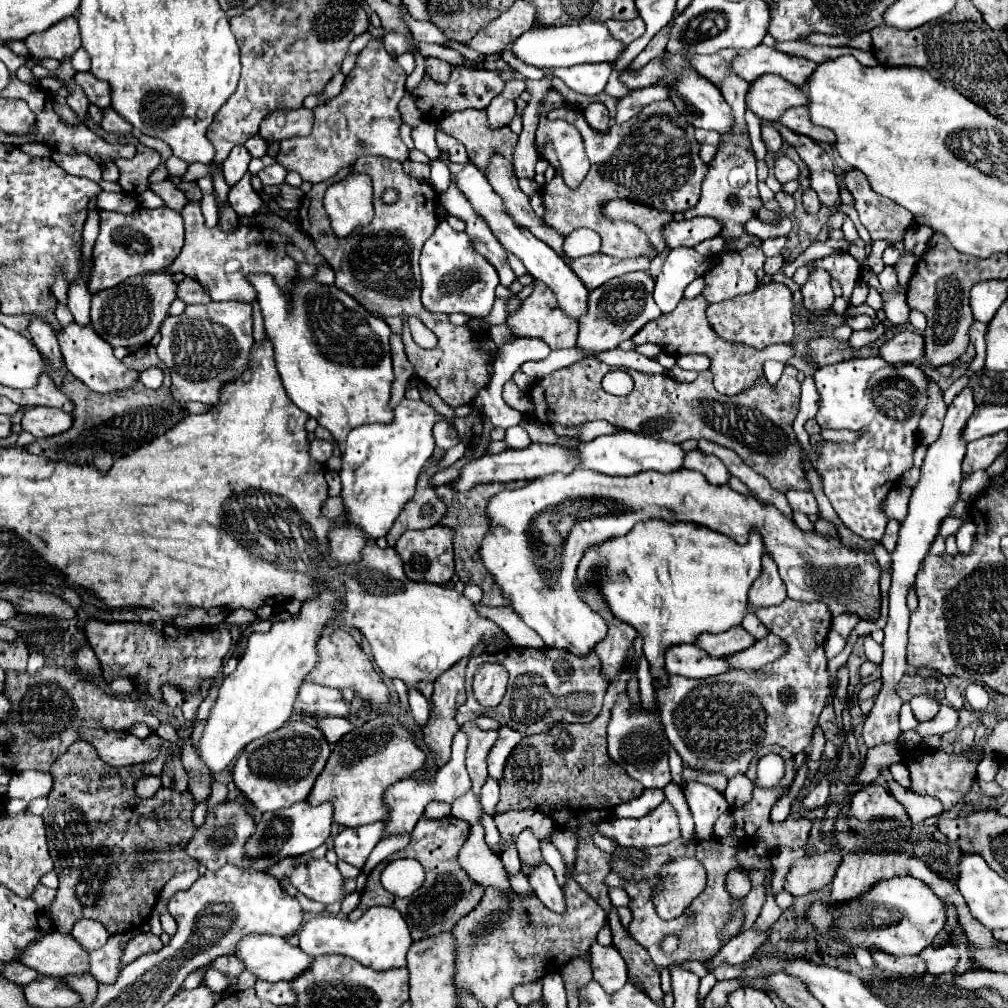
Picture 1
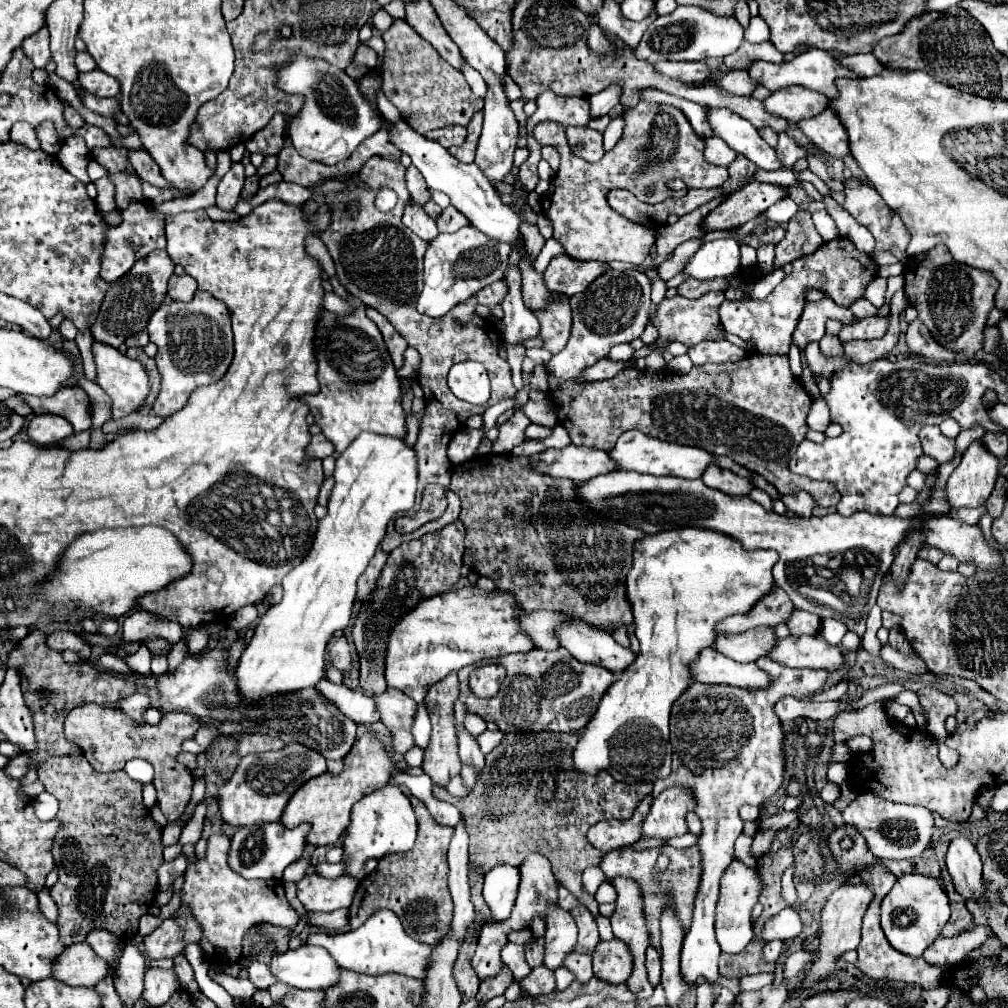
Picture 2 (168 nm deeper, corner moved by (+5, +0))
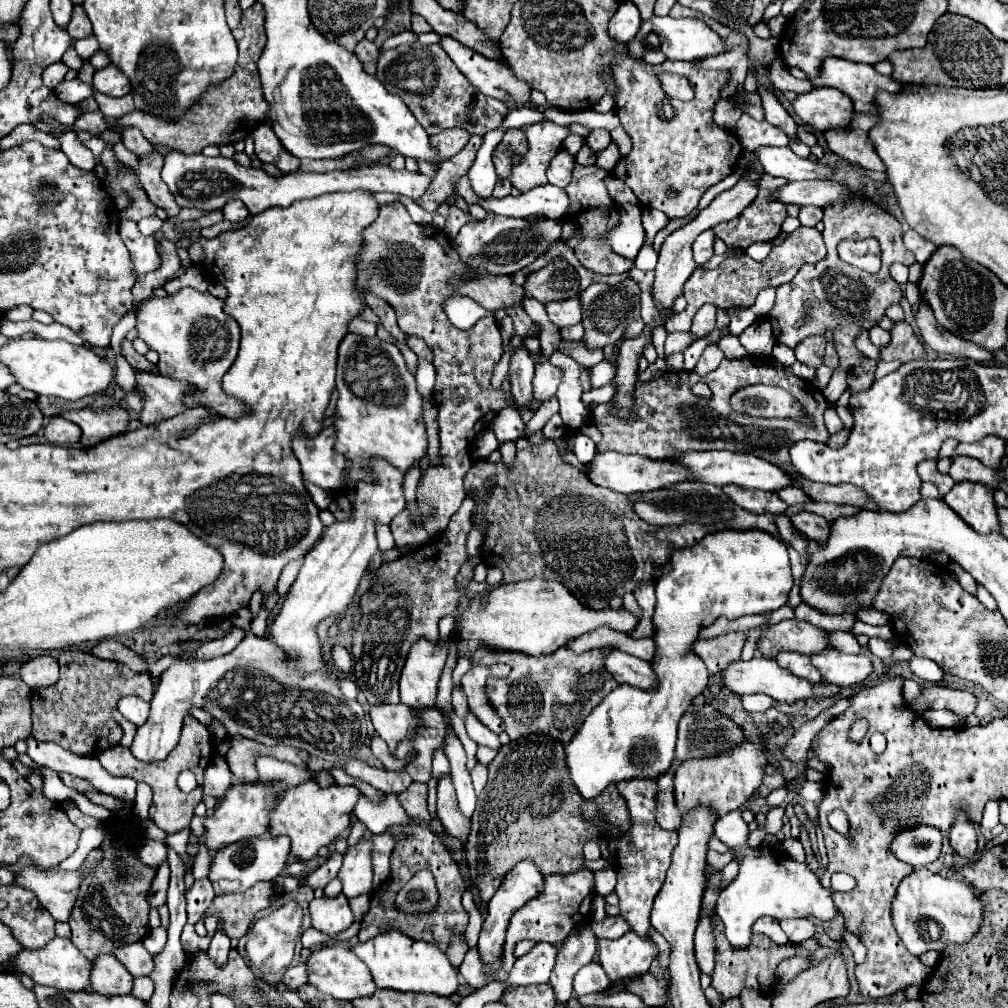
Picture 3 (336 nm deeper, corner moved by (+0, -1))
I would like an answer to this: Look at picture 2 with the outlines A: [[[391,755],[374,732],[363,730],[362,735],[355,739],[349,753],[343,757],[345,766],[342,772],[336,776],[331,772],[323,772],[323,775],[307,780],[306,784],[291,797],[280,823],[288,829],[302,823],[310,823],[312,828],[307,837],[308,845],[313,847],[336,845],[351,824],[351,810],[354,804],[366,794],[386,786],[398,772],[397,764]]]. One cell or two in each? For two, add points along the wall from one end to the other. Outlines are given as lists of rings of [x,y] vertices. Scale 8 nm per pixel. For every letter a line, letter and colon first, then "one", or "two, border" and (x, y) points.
A: one

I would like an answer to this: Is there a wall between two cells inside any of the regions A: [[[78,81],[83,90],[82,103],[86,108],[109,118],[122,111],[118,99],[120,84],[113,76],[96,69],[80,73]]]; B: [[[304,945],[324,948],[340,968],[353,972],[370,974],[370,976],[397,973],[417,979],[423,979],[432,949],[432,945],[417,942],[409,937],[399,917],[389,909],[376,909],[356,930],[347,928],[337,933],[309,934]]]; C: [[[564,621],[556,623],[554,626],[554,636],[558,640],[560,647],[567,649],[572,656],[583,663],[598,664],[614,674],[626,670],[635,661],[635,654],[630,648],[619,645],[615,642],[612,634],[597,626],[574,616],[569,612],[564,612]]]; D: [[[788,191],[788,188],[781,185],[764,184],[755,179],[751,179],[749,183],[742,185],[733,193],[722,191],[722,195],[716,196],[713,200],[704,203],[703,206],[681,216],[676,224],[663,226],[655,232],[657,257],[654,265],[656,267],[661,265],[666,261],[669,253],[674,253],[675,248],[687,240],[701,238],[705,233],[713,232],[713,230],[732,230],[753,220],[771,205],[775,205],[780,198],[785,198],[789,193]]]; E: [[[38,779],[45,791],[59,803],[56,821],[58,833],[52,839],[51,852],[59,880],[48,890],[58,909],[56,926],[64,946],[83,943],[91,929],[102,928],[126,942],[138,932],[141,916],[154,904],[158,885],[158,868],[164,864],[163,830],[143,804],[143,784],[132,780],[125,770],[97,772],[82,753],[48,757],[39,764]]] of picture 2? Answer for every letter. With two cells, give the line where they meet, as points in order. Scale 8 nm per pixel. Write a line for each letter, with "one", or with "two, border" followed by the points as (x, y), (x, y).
A: two, border (83, 92), (87, 91), (99, 97), (117, 97)
B: one
C: one
D: two, border (730, 194), (701, 219), (699, 228), (704, 233)
E: one

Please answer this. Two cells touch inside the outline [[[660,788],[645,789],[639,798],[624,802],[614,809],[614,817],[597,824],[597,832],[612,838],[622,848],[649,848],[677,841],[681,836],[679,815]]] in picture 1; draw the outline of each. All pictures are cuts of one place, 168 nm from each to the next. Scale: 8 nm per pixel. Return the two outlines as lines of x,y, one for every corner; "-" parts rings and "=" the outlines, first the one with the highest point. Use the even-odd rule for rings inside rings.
660,788
645,789
639,798
634,798
629,802
624,802
614,809
614,817
618,818
638,818
652,812
661,804
666,796
664,790
=
665,799
652,812
638,818
609,817
597,824
597,832
622,848
649,848
677,841
681,836
679,815

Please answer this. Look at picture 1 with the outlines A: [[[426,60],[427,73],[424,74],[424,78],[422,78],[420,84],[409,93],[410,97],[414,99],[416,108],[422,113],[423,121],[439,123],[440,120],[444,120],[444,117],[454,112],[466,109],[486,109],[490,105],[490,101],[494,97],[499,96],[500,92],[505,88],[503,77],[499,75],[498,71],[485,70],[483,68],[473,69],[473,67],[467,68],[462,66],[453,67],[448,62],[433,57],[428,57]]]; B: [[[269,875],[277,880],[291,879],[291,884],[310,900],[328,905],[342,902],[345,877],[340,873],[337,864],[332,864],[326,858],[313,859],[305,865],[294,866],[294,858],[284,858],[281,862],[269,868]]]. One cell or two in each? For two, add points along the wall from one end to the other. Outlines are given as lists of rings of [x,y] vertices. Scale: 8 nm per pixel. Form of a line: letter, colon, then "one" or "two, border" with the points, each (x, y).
A: two, border (452, 66), (446, 80), (434, 80), (428, 72)
B: one

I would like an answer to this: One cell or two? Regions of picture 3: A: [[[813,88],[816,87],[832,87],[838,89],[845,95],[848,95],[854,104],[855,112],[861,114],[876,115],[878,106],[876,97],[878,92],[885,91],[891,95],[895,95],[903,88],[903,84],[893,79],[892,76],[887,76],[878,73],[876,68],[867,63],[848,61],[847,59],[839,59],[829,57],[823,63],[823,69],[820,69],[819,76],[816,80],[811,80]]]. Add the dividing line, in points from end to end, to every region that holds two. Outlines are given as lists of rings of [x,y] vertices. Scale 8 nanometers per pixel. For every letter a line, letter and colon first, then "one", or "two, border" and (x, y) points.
A: one

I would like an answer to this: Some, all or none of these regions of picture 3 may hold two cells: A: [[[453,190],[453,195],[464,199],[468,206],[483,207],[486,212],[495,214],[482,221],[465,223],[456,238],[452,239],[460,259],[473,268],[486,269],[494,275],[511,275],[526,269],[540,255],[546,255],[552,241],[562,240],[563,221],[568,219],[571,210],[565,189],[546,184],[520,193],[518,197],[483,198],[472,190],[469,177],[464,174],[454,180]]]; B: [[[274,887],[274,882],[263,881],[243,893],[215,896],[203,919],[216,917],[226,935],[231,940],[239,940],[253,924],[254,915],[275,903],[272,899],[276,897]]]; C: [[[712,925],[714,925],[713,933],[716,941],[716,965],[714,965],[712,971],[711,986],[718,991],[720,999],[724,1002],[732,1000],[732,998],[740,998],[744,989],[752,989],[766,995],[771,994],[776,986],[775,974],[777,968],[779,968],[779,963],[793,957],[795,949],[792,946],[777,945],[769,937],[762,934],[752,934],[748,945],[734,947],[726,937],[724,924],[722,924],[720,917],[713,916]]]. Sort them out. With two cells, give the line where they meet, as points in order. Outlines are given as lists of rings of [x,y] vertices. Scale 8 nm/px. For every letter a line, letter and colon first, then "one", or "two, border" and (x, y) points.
A: two, border (495, 216), (504, 214), (520, 218), (550, 217), (563, 220)
B: one
C: one

